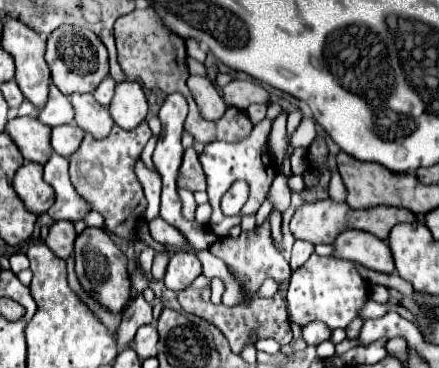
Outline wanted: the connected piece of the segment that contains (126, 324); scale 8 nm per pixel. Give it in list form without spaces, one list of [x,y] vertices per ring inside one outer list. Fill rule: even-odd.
[[[130,302],[130,306],[124,310],[124,318],[118,326],[118,348],[122,350],[124,344],[128,344],[136,330],[144,324],[152,322],[152,306],[148,302]]]

